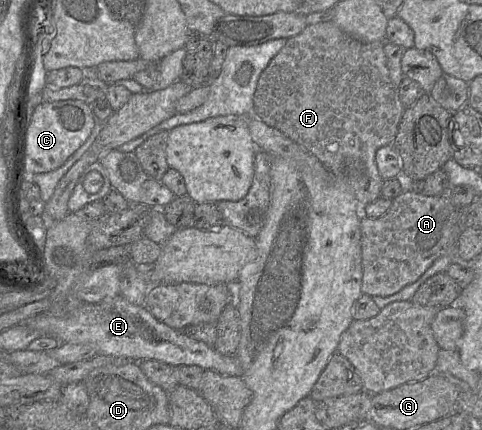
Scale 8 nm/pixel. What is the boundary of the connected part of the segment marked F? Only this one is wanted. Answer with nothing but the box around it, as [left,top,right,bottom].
[253,21,405,208]

